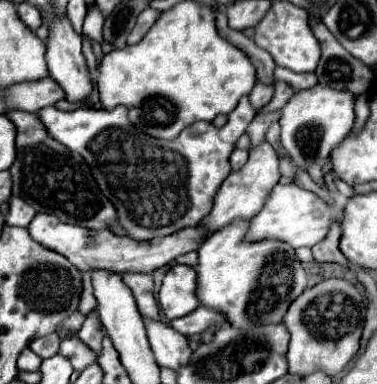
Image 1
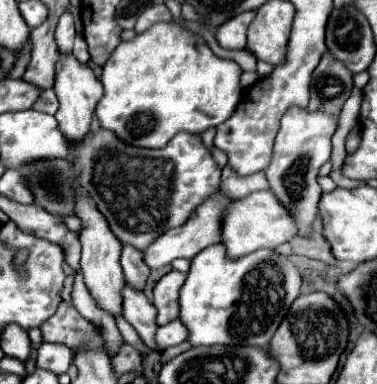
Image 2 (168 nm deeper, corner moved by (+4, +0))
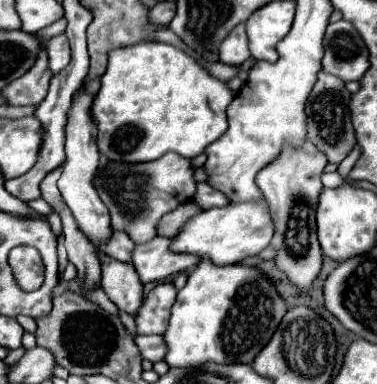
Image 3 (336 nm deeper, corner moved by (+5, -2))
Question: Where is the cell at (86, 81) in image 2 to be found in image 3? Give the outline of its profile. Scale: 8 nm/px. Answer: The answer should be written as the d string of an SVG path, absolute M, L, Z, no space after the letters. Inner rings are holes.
M78 92L74 98L74 104L70 106L68 112L68 124L66 124L66 164L64 164L64 172L58 180L58 188L64 196L64 202L68 204L68 208L72 210L80 230L96 244L96 248L110 236L110 214L108 208L104 208L104 202L100 200L92 180L96 176L98 170L98 162L100 162L100 154L96 148L96 124L90 118L90 104L92 104L94 96L84 92Z

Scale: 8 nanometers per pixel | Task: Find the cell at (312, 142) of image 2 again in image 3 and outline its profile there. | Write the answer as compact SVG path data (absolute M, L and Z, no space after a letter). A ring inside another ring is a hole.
M306 140L302 148L284 148L280 160L274 160L256 176L256 184L264 194L270 218L276 228L270 242L276 250L274 264L300 292L306 292L312 286L322 268L322 250L316 238L316 204L324 188L320 176L326 162L326 156L316 152L316 148L312 148L312 144Z

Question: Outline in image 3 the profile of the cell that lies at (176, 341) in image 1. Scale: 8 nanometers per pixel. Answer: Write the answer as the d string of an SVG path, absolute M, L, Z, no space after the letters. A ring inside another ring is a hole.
M100 256L102 264L102 284L108 298L124 312L136 314L142 304L142 282L136 276L132 264L112 260L112 256Z

